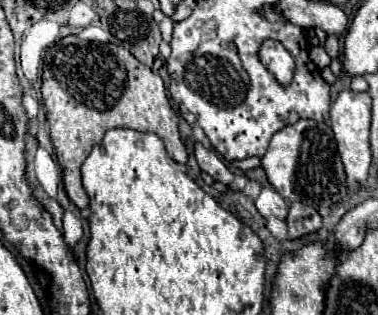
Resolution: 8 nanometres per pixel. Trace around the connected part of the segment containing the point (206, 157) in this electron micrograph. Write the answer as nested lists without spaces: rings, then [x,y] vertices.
[[[195,144],[195,156],[197,156],[199,168],[205,170],[213,180],[219,180],[225,186],[233,184],[235,174],[231,170],[227,170],[227,164],[217,156],[215,150],[207,150],[201,144]]]

